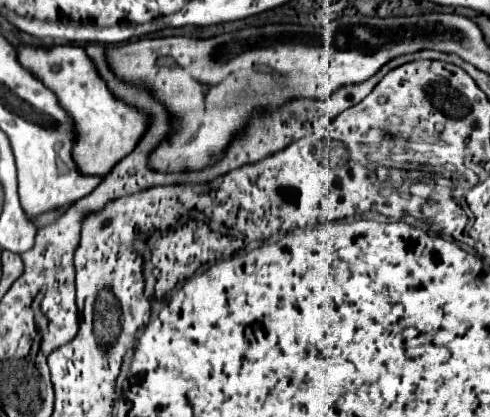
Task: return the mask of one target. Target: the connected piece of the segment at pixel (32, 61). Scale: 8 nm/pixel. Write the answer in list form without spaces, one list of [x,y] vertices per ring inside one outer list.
[[[64,45],[64,47],[52,47],[52,49],[38,49],[38,47],[18,47],[20,61],[24,67],[38,75],[38,79],[50,87],[60,103],[72,111],[72,117],[76,119],[76,161],[78,167],[84,173],[94,175],[106,175],[110,167],[124,159],[140,141],[140,135],[146,133],[150,115],[124,99],[116,97],[106,81],[100,77],[94,61],[86,55],[84,47],[78,45]]]

